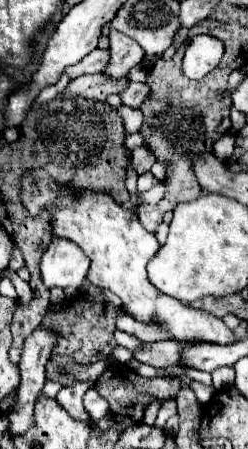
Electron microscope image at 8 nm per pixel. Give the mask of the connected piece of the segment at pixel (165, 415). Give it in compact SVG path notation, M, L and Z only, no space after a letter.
M169 399L161 409L159 409L159 415L157 415L157 419L155 419L155 427L165 427L165 421L171 417L171 415L175 415L177 413L177 407L175 407L175 401L173 399Z

